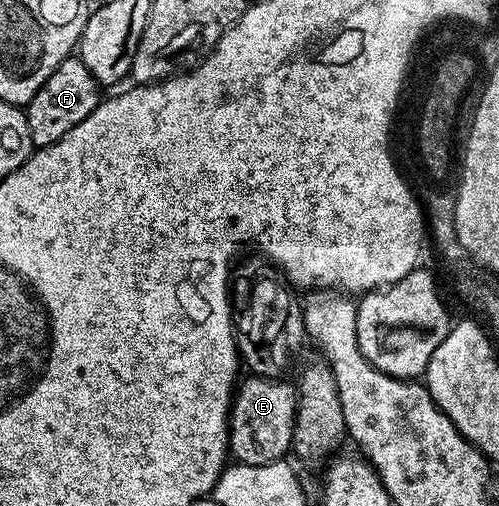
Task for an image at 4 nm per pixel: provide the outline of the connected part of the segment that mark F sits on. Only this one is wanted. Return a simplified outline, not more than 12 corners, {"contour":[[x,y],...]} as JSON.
{"contour":[[64,60],[25,117],[34,149],[59,142],[99,103],[96,78]]}

